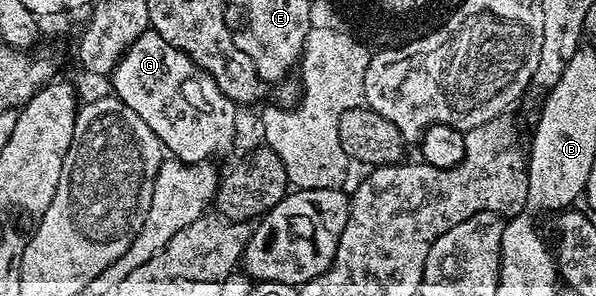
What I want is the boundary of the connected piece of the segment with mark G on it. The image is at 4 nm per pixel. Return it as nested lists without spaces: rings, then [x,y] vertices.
[[[151,31],[138,35],[112,70],[111,81],[114,96],[144,120],[175,160],[202,165],[233,148],[237,102],[231,101],[198,63],[166,43],[162,35]]]

